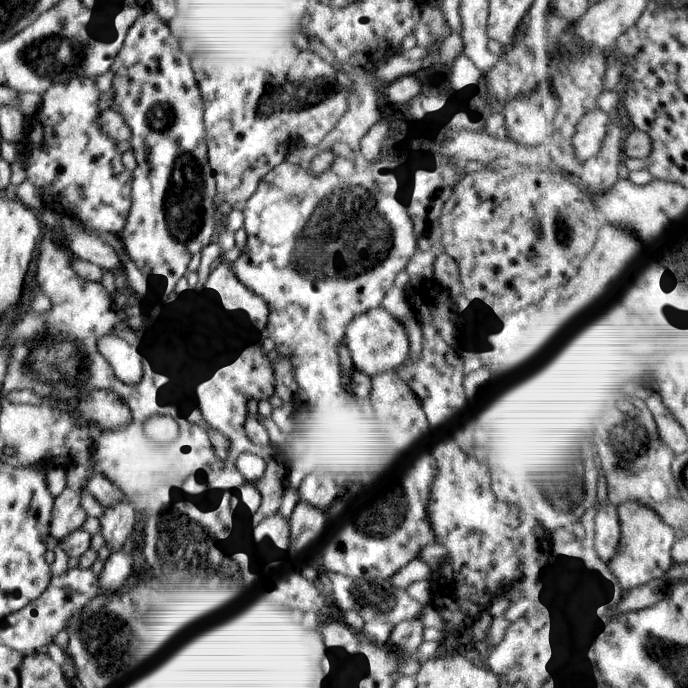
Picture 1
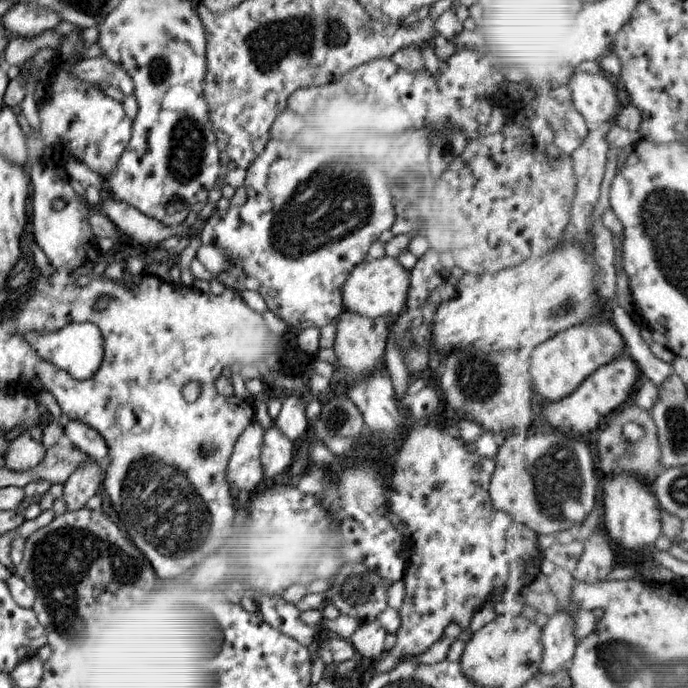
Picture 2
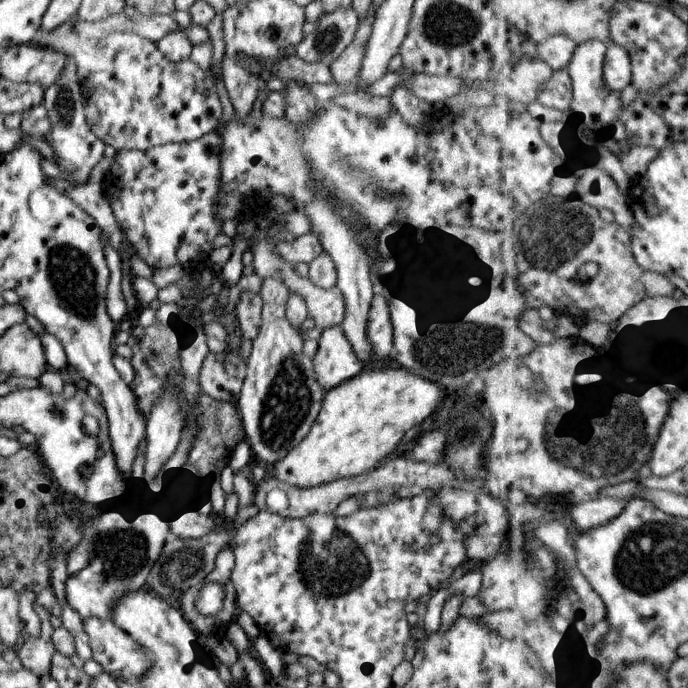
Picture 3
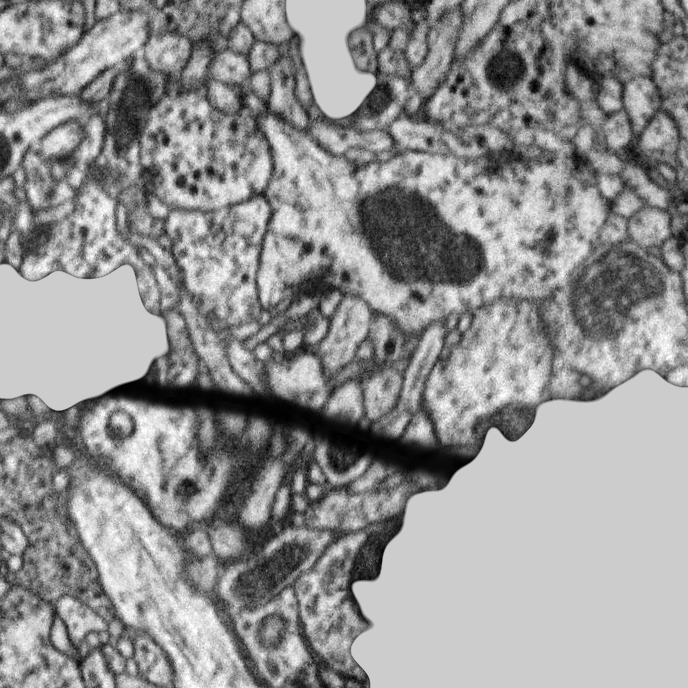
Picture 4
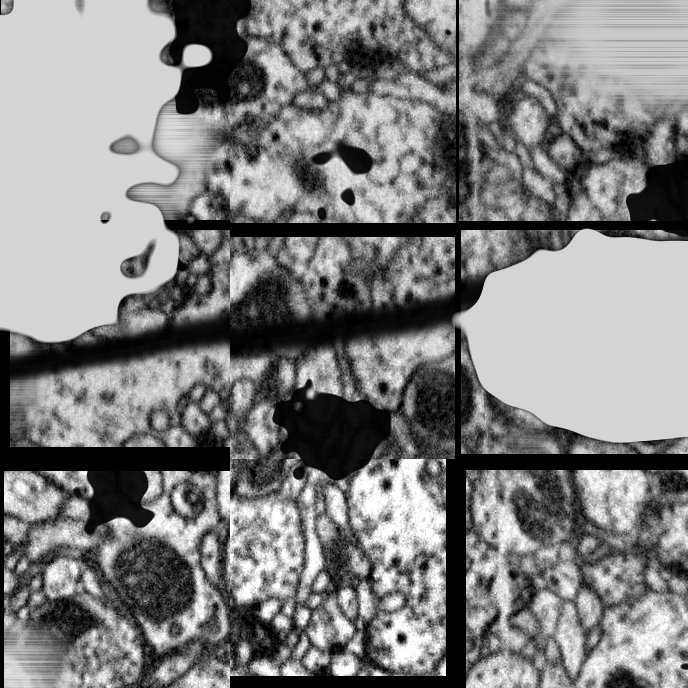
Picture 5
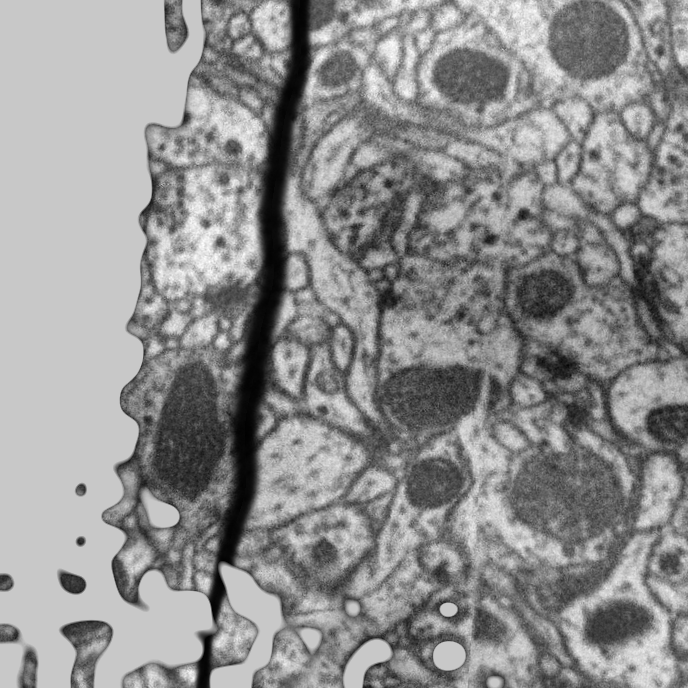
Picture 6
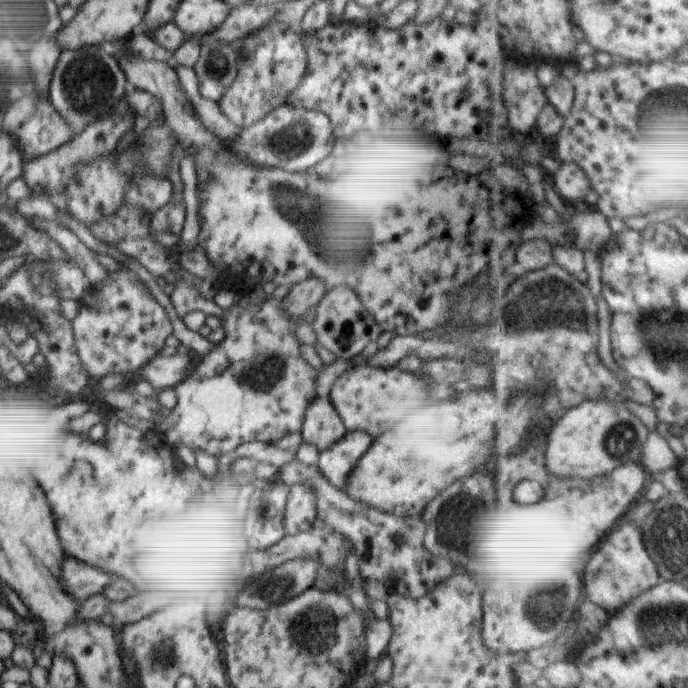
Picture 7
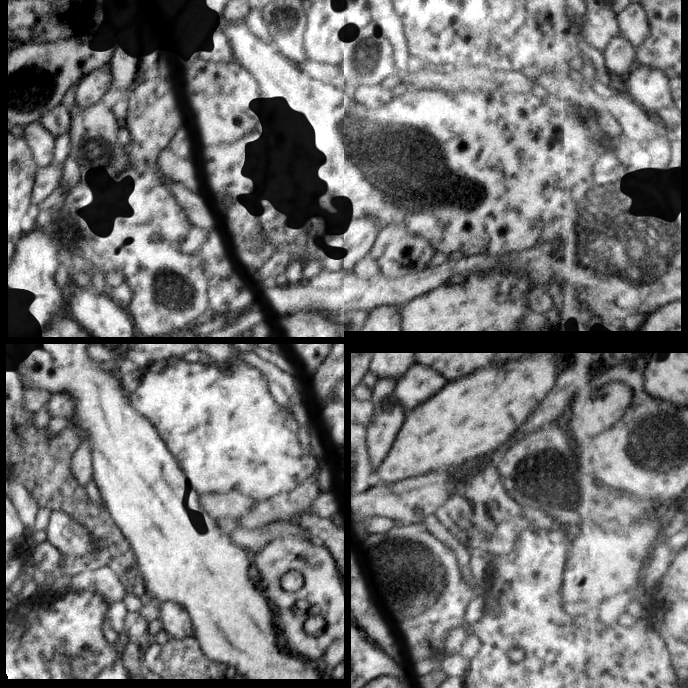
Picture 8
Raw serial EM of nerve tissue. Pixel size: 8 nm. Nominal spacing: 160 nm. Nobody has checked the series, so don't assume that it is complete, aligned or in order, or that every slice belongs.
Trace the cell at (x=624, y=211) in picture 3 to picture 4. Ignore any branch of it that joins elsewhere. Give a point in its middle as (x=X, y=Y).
(x=651, y=228)

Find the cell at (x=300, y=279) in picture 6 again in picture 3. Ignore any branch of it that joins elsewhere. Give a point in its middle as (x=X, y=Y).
(x=301, y=250)

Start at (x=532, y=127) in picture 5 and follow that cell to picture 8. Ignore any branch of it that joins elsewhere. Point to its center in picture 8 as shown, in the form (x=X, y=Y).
(x=651, y=88)

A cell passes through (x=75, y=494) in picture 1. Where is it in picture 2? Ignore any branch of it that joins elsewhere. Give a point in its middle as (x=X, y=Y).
(x=22, y=454)

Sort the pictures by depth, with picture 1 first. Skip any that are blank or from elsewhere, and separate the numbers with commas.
1, 2, 5, 7, 8, 4, 3, 6

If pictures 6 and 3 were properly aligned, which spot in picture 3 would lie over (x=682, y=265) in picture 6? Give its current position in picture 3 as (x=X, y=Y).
(x=682, y=191)

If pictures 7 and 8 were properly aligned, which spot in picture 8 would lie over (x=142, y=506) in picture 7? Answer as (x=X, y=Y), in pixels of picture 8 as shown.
(x=260, y=428)

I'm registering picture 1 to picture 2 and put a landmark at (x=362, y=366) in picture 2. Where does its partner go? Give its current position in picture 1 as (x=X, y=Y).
(x=391, y=418)

